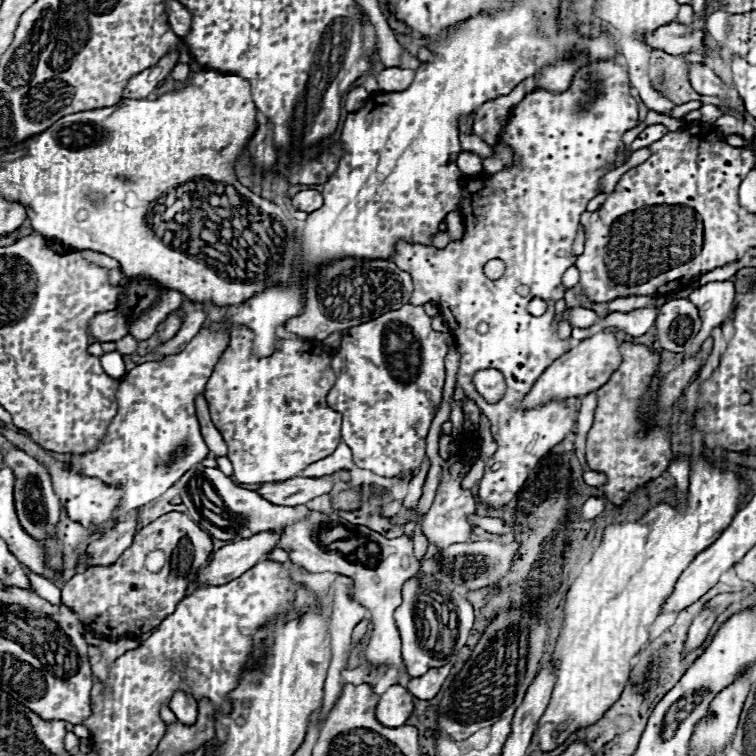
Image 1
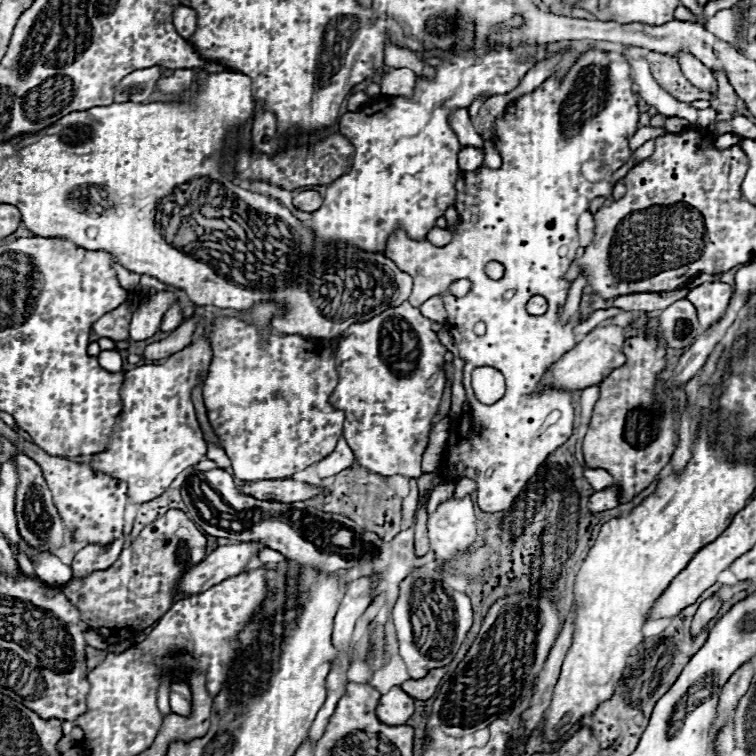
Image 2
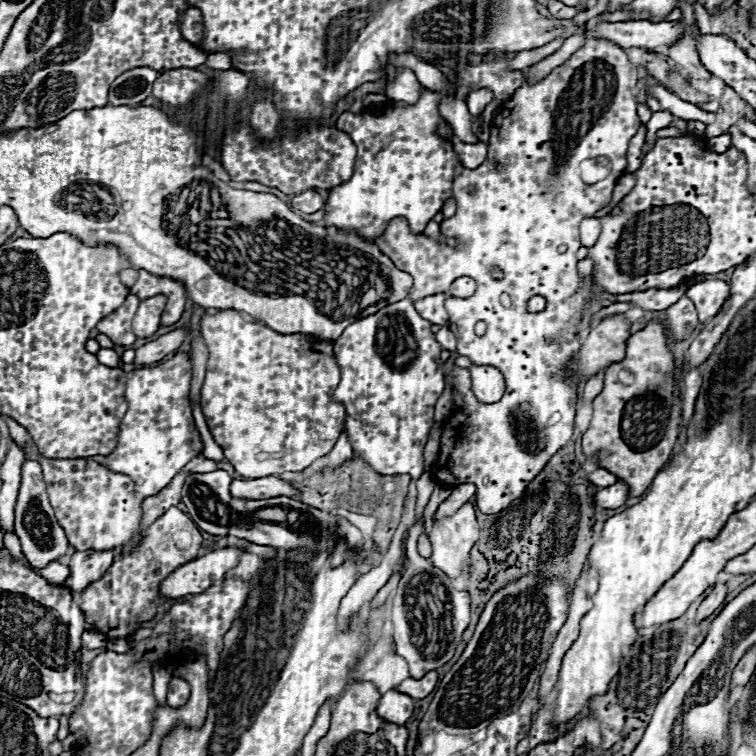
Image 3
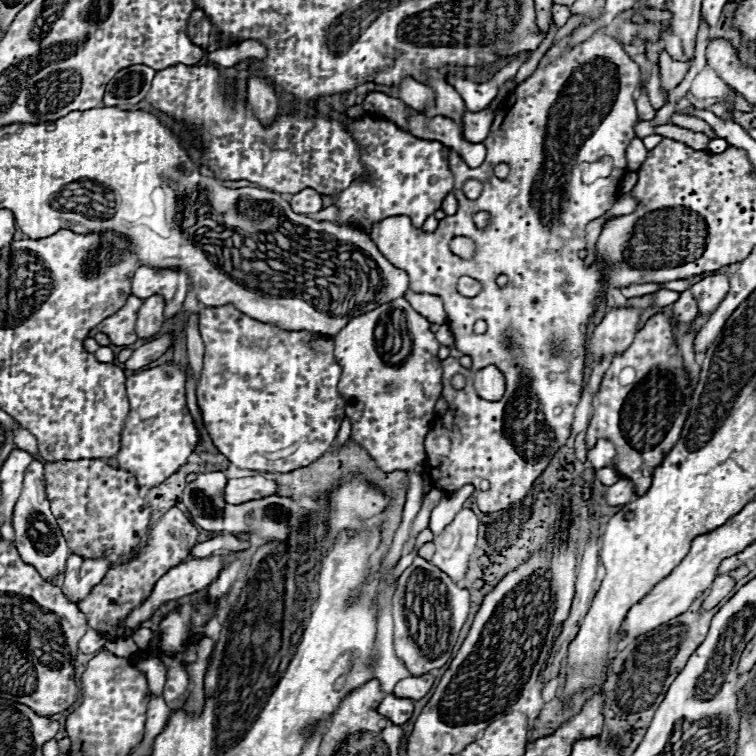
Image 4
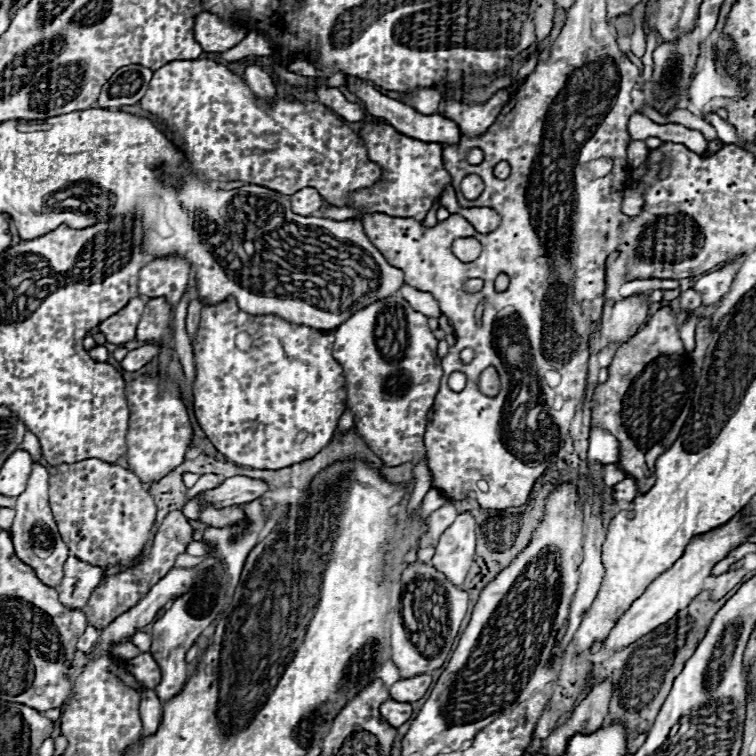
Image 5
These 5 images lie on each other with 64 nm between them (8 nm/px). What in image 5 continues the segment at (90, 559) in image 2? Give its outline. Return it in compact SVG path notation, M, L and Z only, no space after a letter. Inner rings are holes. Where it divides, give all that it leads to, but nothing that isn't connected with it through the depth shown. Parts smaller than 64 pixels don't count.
M68 556L64 564L64 578L58 586L60 602L68 608L80 610L88 602L94 588L100 584L104 572L106 570L100 566L84 564L82 560L76 560L76 556Z

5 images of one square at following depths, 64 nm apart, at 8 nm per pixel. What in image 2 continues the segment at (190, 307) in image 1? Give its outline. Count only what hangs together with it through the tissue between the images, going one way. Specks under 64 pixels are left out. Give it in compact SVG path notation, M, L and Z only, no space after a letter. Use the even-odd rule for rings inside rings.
M192 316L192 318L184 320L184 322L182 322L170 336L166 336L164 340L146 346L144 358L146 358L146 360L160 360L160 358L168 358L170 354L176 354L176 352L184 350L184 348L192 342L192 334L194 334L194 330L196 330L196 322L198 322L198 318Z

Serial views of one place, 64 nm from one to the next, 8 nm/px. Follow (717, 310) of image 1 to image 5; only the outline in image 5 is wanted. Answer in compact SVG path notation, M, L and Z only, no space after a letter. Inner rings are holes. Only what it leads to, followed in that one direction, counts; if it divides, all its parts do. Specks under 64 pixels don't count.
M726 264L720 270L704 274L694 284L696 292L700 292L700 296L702 296L702 304L712 306L712 304L720 302L724 298L724 294L730 290L730 284L732 284L734 276L736 276L736 272L732 272L732 264Z

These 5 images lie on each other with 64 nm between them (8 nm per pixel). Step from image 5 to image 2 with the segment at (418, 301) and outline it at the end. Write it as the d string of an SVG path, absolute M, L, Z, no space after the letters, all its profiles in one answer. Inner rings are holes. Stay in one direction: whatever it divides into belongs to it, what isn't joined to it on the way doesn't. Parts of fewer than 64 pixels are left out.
M436 296L436 298L428 298L422 306L420 306L420 312L430 318L432 322L446 322L446 312L444 312L444 304L442 304L442 298Z

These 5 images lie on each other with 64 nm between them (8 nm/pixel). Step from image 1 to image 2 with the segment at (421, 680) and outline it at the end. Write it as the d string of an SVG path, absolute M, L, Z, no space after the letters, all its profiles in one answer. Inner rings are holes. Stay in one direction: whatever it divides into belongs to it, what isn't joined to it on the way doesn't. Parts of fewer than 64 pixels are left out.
M434 668L432 672L428 672L420 680L406 680L402 684L402 688L404 688L404 692L408 692L416 700L428 700L436 692L436 688L438 688L440 680L444 678L444 674L446 674L444 668Z

